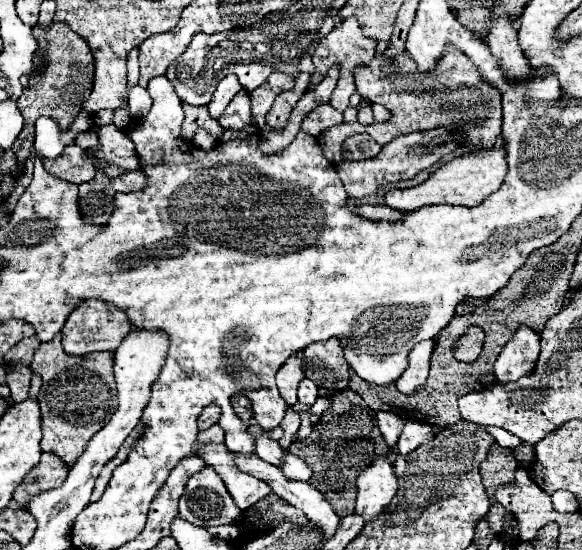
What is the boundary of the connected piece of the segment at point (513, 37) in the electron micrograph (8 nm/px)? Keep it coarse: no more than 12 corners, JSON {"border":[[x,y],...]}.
{"border":[[498,16],[486,36],[512,80],[526,80],[530,64],[510,16]]}

